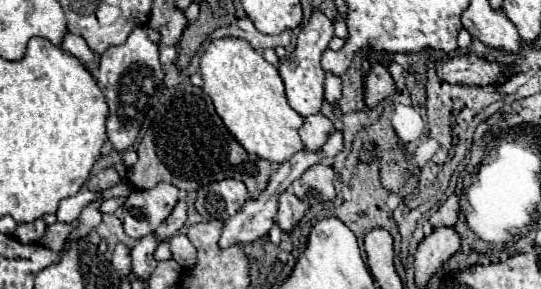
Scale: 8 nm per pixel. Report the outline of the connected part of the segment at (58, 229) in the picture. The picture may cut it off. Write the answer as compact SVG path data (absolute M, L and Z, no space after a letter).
M54 223L48 227L46 235L42 237L42 245L44 247L50 247L52 251L60 251L62 245L64 245L64 239L68 237L68 233L76 227L78 223L72 223L72 225L66 225L66 223Z

